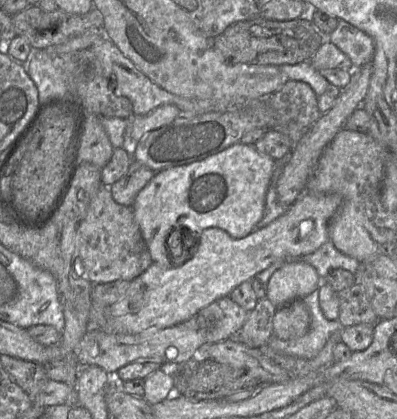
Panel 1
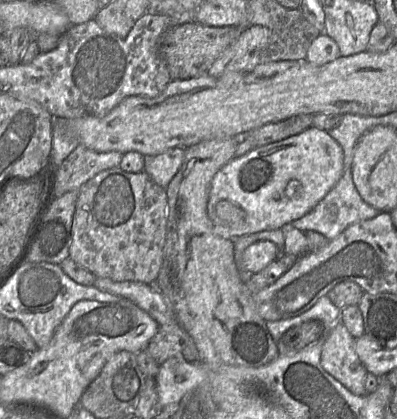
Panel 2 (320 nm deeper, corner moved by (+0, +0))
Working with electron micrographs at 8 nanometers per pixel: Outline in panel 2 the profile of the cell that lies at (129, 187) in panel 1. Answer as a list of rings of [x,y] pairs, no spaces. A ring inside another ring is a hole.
[[[175,147],[156,156],[144,155],[145,166],[143,171],[156,184],[166,189],[184,161],[185,149]]]

